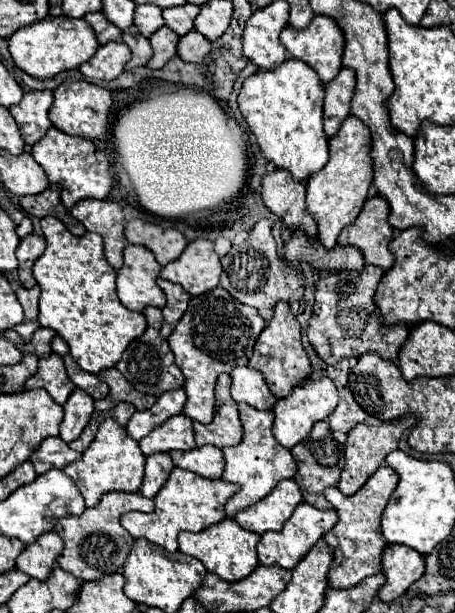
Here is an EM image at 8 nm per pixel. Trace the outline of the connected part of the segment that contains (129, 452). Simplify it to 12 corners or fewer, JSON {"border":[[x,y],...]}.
{"border":[[113,420],[79,462],[63,468],[95,506],[111,490],[137,492],[145,456]]}

